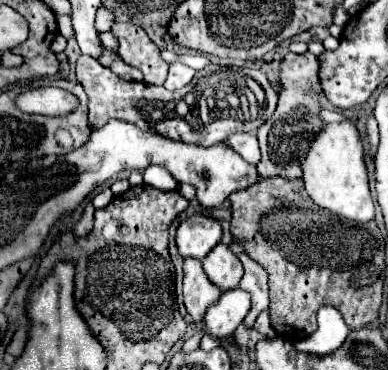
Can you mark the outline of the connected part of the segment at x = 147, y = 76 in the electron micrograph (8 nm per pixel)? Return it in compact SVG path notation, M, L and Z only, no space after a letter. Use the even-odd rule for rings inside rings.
M126 22L114 24L112 32L120 40L120 56L126 64L136 66L144 74L144 82L148 84L164 84L168 74L168 64L160 58L158 46L148 38L140 26Z

